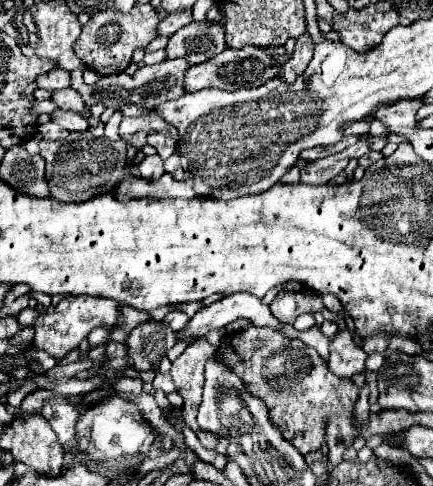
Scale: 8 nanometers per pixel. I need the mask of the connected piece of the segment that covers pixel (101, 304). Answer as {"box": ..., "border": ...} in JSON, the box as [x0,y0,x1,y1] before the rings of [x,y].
{"box":[33,296,121,360],"border":[[[63,296],[61,302],[55,306],[53,314],[41,314],[35,320],[33,348],[45,350],[55,360],[61,360],[69,350],[75,350],[79,342],[85,340],[95,326],[103,324],[107,330],[111,330],[119,318],[121,318],[121,308],[115,300],[107,300],[99,296]]]}

